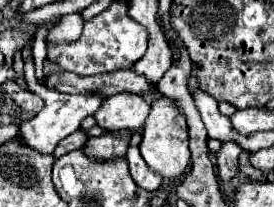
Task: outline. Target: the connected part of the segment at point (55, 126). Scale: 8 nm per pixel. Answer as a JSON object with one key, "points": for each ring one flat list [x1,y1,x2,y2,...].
{"points":[[24,45,21,52,24,61,24,77,27,79,29,90,33,91,35,95,39,95,45,101,45,107,31,121,25,121,21,125,19,135,25,139,25,143,29,143,29,147,37,147,37,151,51,153,51,151,55,151,57,143,63,137,67,137,67,135,71,135,73,131,79,129,81,119,85,119,87,115,93,115,101,107,101,101,105,97,101,97,101,95,81,95,81,93,79,95,69,95,69,93,59,93,55,89,43,87,36,79,34,61,29,47]]}

